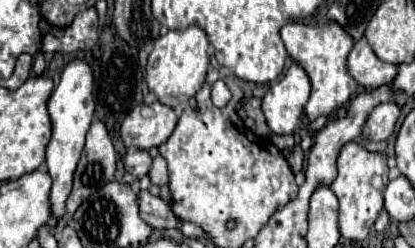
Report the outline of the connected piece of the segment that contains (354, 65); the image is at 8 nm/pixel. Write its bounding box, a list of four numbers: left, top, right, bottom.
[348,37,398,91]

